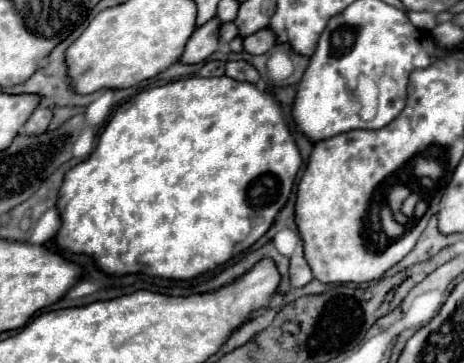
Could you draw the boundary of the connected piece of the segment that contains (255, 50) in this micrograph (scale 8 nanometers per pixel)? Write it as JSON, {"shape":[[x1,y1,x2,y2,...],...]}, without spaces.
{"shape":[[263,28,243,40,243,50,249,54,265,54,275,46,275,36,269,28]]}

